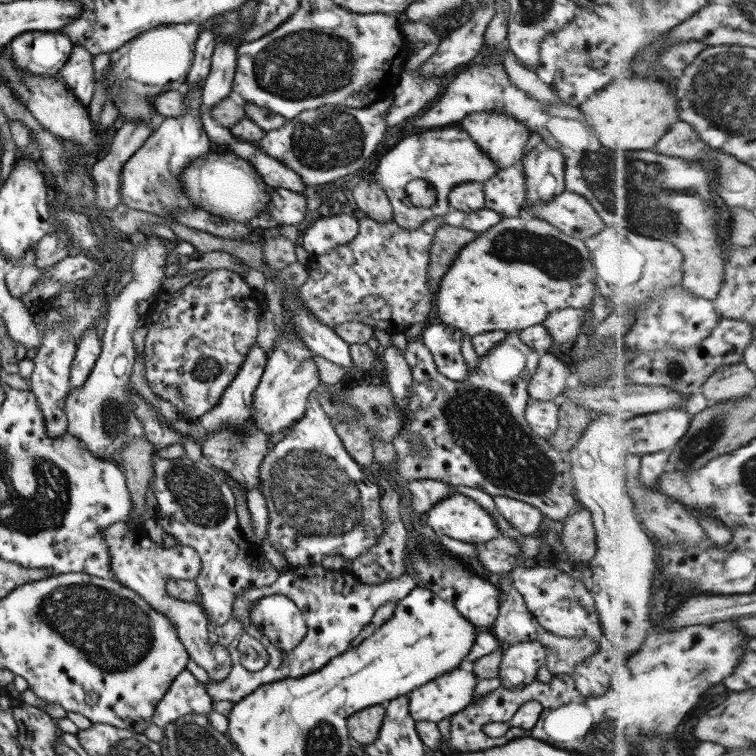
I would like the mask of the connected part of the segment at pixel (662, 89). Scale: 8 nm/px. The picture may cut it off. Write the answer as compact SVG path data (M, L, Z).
M651 77L613 79L577 108L606 150L649 150L681 120L681 108L673 92L672 85Z

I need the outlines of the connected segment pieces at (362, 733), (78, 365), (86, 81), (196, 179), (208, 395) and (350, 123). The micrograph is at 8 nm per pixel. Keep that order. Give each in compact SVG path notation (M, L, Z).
M379 704L367 706L347 717L346 730L356 749L377 739L384 712L384 708Z
M87 329L81 333L69 372L70 388L78 388L87 379L89 371L100 353L99 334L96 329Z
M83 46L71 47L69 60L58 70L57 76L67 86L69 92L79 100L79 105L85 109L93 95L94 78L93 56Z
M227 152L208 154L191 162L180 177L187 199L211 215L231 219L233 221L251 221L259 212L267 210L271 188L261 181L252 166L241 158Z
M225 268L211 269L203 277L193 278L190 282L187 282L183 288L177 291L171 293L162 291L158 292L156 294L156 298L154 298L151 305L149 305L149 310L147 310L140 319L140 322L147 327L147 333L144 337L143 355L144 377L146 378L149 389L151 389L154 395L161 398L161 400L167 400L169 404L175 406L178 416L183 419L195 421L202 414L209 412L209 410L215 407L215 403L219 401L219 397L222 396L226 387L230 385L235 373L239 370L239 367L245 360L245 356L247 352L249 352L251 345L255 344L258 330L258 316L262 312L263 310L260 306L260 296L258 291L249 287L241 277L235 274L235 272L231 272L231 270L227 270Z
M389 96L359 109L326 105L317 109L303 110L294 118L289 119L281 128L268 130L263 138L255 142L254 145L262 154L275 158L288 170L297 174L305 188L311 190L316 185L333 182L362 168L363 162L371 156L381 141L383 133L387 130L384 115L391 101L393 101L392 97Z

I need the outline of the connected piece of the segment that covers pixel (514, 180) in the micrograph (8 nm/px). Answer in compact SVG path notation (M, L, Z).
M519 165L499 169L483 183L484 206L503 217L517 217L525 202L525 190Z

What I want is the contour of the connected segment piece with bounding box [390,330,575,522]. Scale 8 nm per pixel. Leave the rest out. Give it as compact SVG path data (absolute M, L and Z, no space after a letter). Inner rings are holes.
M519 331L506 334L501 342L489 349L487 354L479 357L477 370L468 370L467 380L453 382L437 372L430 352L418 339L407 343L405 359L411 371L411 387L409 404L405 413L409 413L409 424L391 440L397 452L397 484L408 486L413 480L431 479L457 485L459 487L477 488L492 496L506 496L534 506L545 518L553 522L562 522L575 510L575 502L571 496L573 480L569 474L568 451L555 450L549 442L537 434L533 434L525 422L525 407L529 396L526 394L527 384L538 363L539 355L530 346L519 341ZM419 437L427 447L428 454L423 458L411 456L411 448L407 448L407 439Z

